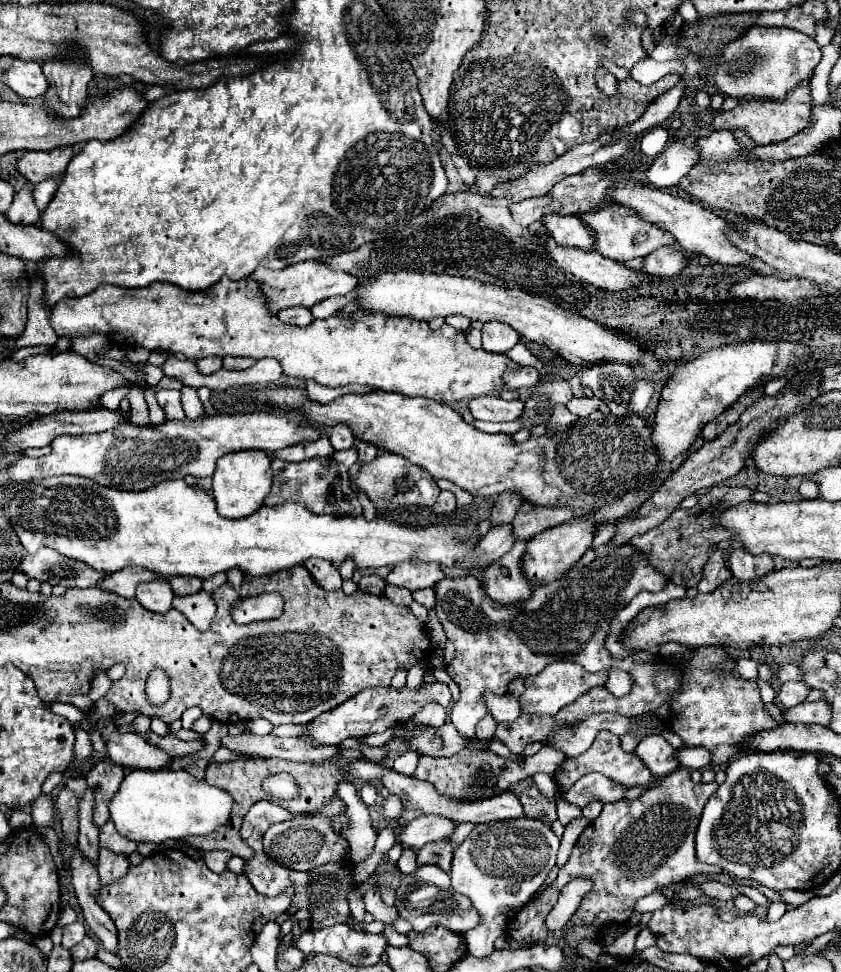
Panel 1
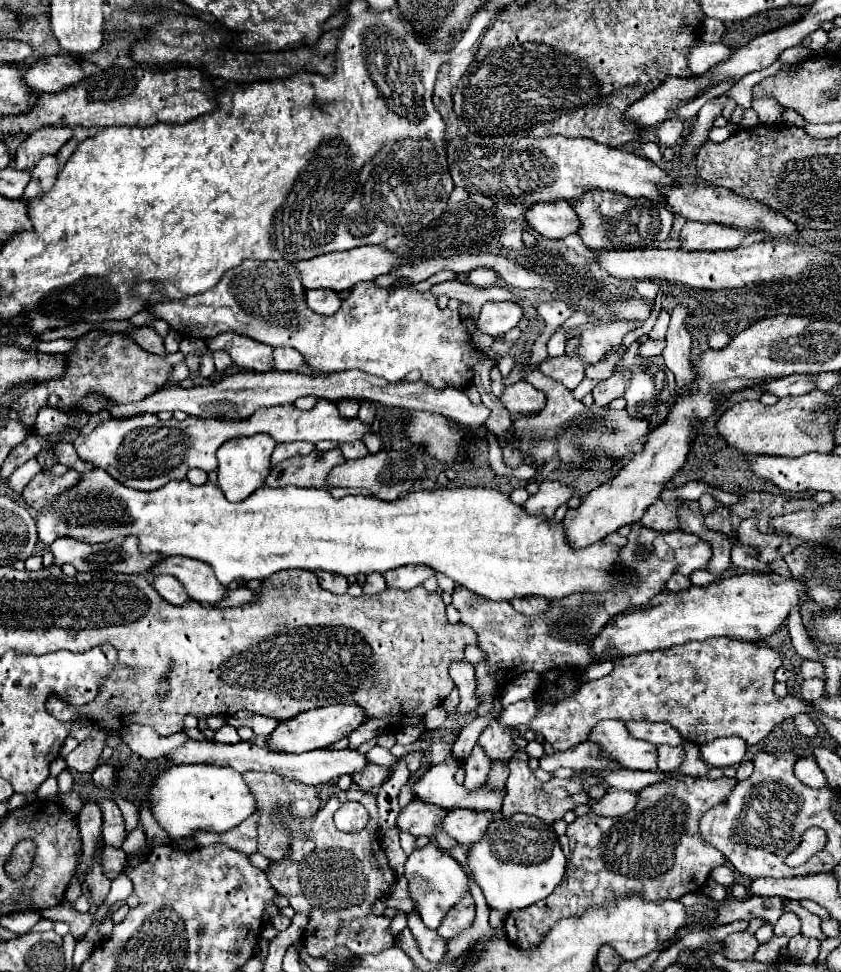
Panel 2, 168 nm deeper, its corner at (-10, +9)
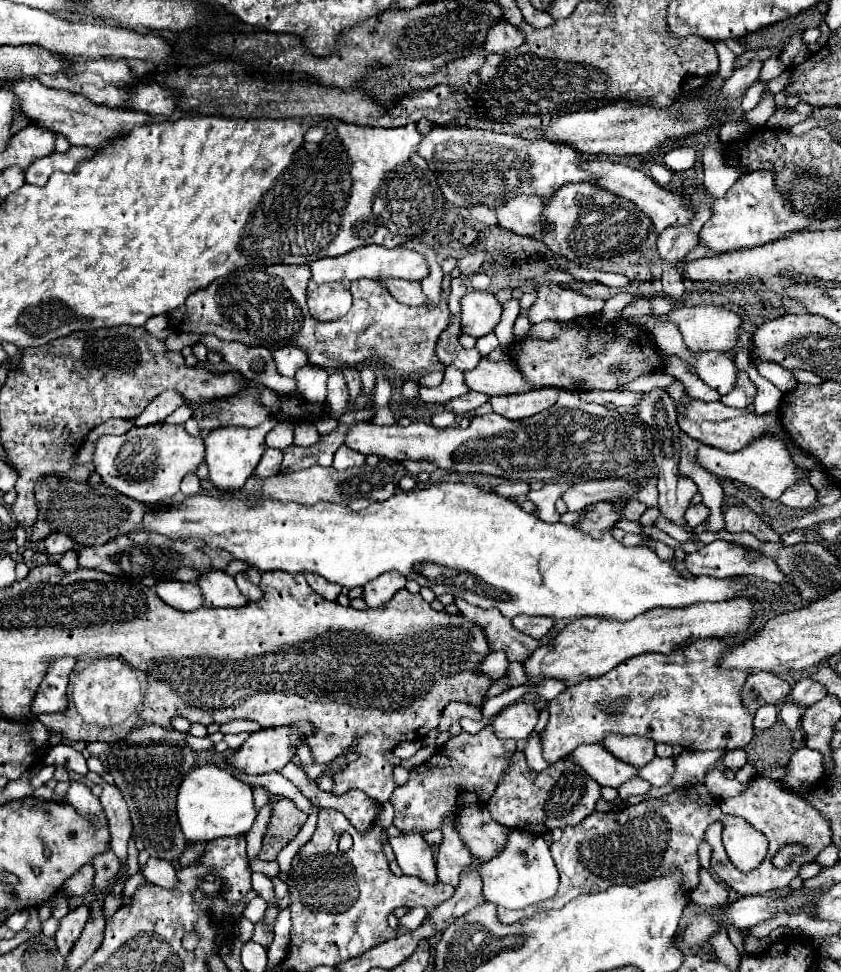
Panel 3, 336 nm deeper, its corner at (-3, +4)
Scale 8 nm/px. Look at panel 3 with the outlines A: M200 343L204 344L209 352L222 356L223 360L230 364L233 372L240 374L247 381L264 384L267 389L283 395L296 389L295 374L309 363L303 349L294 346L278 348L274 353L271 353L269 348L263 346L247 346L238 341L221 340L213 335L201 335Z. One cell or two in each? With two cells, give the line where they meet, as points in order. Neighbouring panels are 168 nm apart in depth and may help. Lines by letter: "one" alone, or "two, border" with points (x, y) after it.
A: two, border (273, 353), (272, 358), (276, 369), (282, 375), (293, 378)

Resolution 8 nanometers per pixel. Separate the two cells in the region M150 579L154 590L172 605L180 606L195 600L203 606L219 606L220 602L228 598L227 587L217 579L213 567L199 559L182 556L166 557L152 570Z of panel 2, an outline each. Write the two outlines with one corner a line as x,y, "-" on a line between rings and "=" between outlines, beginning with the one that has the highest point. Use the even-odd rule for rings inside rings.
166,557
151,572
151,576
162,574
174,575
184,585
191,600
203,606
219,606
228,598
227,587
217,579
213,567
199,559
=
162,574
154,575
150,577
154,590
157,590
159,595
172,603
172,605
183,605
191,600
191,596
188,595
184,585
180,583
174,575

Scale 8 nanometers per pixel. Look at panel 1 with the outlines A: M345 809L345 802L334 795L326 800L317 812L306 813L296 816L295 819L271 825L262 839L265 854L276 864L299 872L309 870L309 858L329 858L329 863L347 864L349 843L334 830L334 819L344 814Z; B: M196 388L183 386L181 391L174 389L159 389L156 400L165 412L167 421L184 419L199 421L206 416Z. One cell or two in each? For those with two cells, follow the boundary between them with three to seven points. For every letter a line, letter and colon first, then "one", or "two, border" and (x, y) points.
A: one
B: two, border (181, 391), (181, 406), (186, 418)

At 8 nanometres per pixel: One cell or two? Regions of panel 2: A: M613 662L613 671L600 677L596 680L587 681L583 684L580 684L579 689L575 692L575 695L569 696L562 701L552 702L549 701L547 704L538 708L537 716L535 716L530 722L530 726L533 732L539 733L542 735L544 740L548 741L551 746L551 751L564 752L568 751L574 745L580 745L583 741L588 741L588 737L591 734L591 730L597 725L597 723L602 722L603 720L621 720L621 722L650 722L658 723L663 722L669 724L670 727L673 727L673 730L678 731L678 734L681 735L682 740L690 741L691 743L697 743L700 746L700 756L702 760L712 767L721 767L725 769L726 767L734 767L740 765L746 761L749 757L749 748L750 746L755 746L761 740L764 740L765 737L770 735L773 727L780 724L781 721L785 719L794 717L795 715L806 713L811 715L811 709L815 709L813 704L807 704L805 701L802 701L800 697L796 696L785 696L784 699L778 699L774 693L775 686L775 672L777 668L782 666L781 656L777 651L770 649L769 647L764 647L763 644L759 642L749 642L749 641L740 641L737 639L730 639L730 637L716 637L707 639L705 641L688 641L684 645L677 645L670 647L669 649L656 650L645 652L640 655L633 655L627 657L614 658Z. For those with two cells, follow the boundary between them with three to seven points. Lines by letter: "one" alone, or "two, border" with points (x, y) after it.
A: two, border (699, 745), (720, 736), (736, 735), (740, 736), (749, 746)

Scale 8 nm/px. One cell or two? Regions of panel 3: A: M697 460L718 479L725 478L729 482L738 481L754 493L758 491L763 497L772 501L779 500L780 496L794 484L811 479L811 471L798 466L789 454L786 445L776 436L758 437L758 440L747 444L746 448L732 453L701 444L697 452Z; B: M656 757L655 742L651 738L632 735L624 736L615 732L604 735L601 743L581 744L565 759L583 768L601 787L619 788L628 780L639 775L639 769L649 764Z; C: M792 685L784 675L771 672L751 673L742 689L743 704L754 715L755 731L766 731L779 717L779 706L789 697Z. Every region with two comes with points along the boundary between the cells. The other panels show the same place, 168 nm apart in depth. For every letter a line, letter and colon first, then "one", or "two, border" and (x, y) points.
A: one
B: two, border (600, 745), (603, 745), (619, 759), (638, 769)
C: two, border (778, 706), (774, 703), (764, 703), (754, 712)

